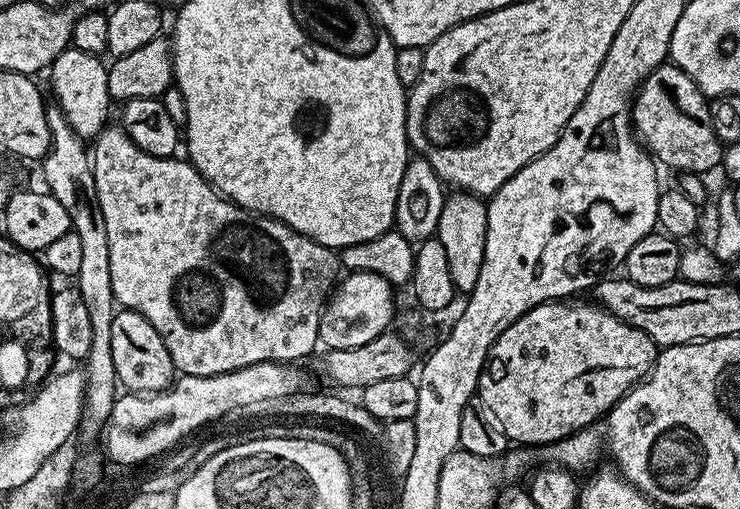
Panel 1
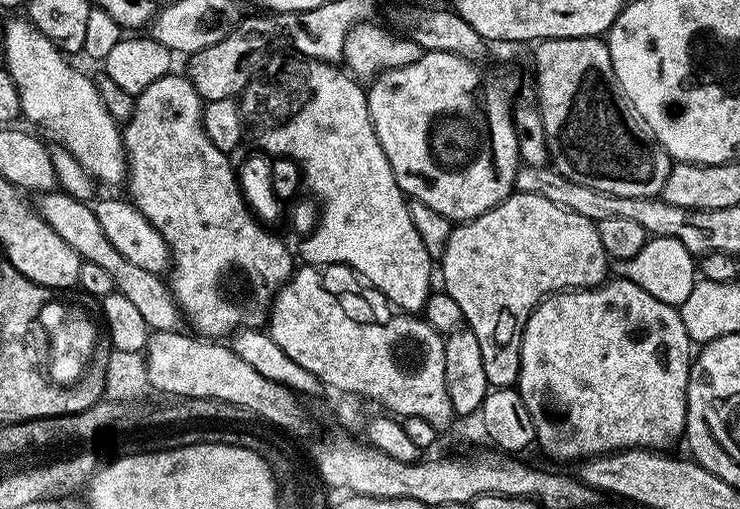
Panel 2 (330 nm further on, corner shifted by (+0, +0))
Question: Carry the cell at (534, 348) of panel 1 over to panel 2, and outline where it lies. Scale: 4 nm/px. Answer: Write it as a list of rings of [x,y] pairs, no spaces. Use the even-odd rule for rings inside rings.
[[[513,191],[501,204],[482,215],[453,227],[444,255],[439,257],[438,272],[444,275],[443,291],[458,302],[464,323],[478,338],[482,367],[492,388],[511,388],[520,378],[520,343],[530,314],[541,300],[565,290],[598,288],[610,276],[610,258],[598,238],[597,221],[582,218],[574,210],[554,206],[550,198]]]

